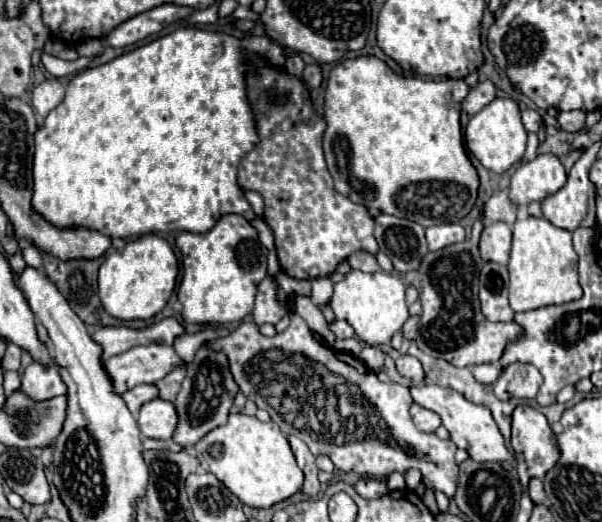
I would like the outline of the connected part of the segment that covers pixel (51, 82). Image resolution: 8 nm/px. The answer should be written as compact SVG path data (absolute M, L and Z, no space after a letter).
M46 79L40 85L34 87L32 93L32 107L36 109L38 115L46 117L54 107L58 107L64 99L64 87L58 79Z

